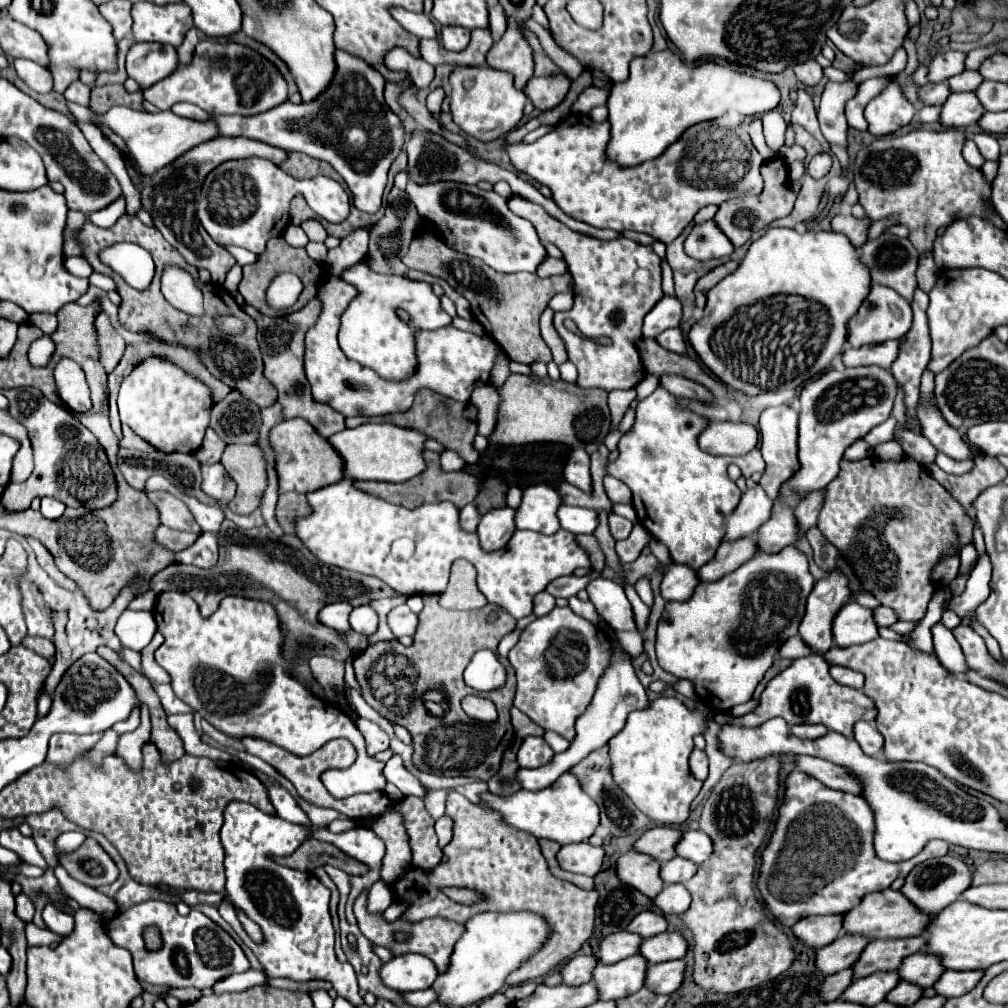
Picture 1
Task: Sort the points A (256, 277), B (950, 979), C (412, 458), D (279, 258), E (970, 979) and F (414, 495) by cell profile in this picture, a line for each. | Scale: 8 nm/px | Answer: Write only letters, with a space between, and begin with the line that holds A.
A D
B E
C
F

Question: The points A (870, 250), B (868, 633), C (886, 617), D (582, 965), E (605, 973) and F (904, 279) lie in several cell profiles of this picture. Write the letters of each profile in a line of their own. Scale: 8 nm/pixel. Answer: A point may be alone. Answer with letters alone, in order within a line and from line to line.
A F
B
C
D
E

